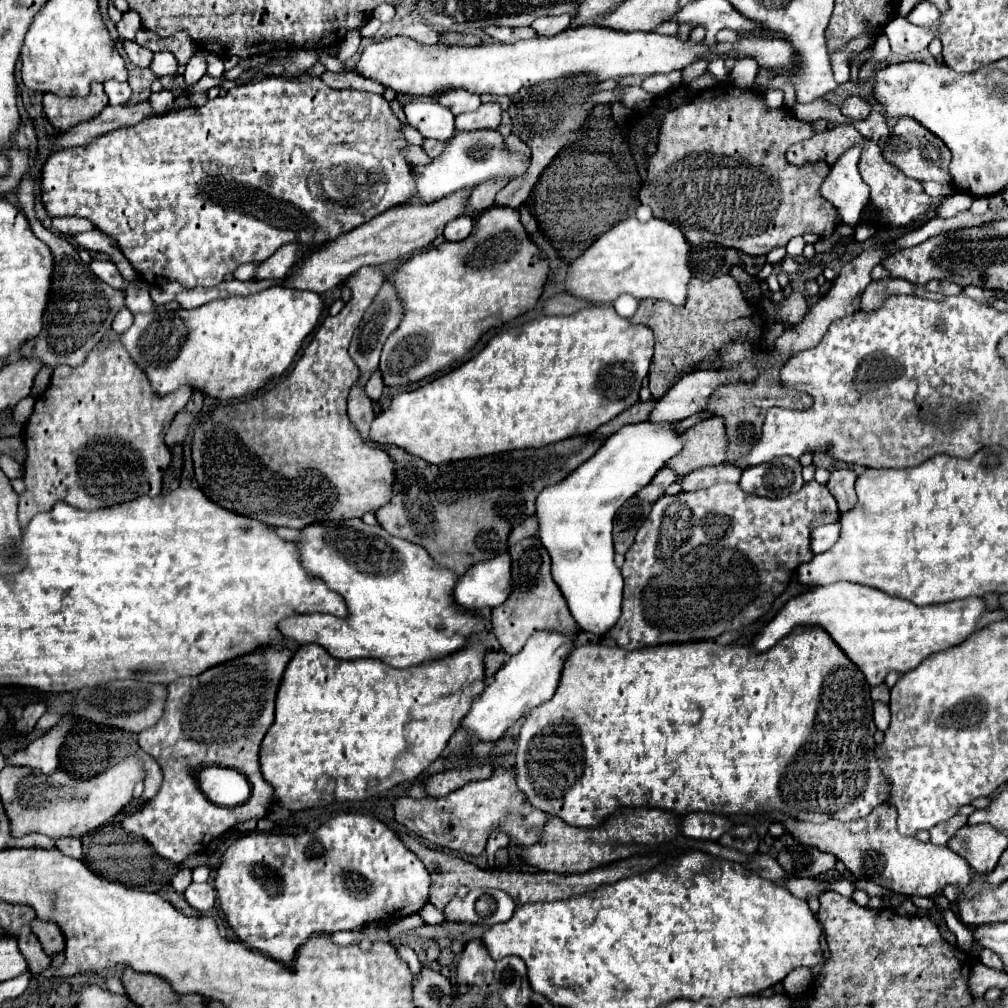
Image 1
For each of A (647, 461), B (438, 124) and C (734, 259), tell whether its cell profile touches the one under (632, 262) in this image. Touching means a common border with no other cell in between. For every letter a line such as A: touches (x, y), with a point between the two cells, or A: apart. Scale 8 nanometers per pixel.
A: apart
B: apart
C: touches (688, 262)

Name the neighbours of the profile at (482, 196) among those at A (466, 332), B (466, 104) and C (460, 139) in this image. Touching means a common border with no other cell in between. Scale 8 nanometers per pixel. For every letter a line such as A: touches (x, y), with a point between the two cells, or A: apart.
A: touches (483, 210)
B: apart
C: touches (491, 178)

